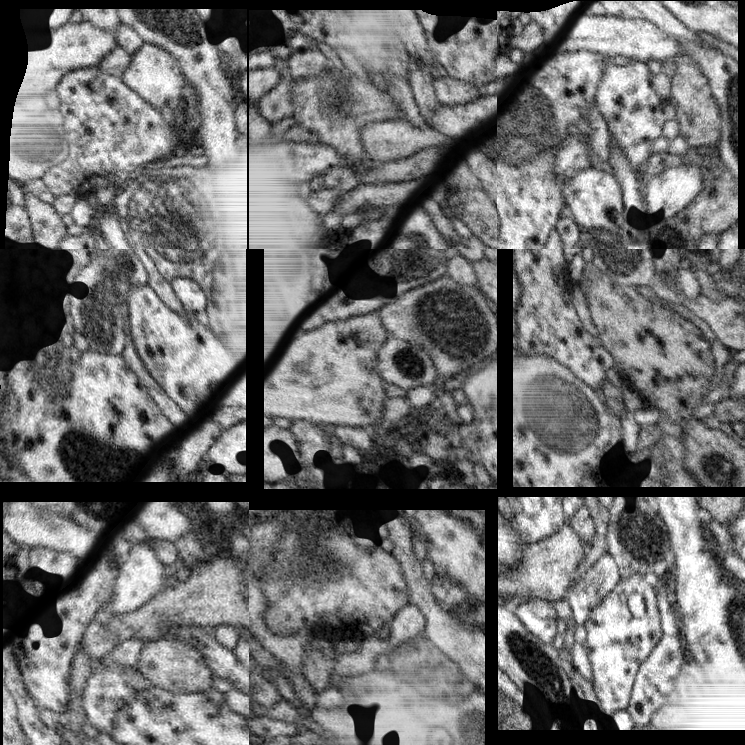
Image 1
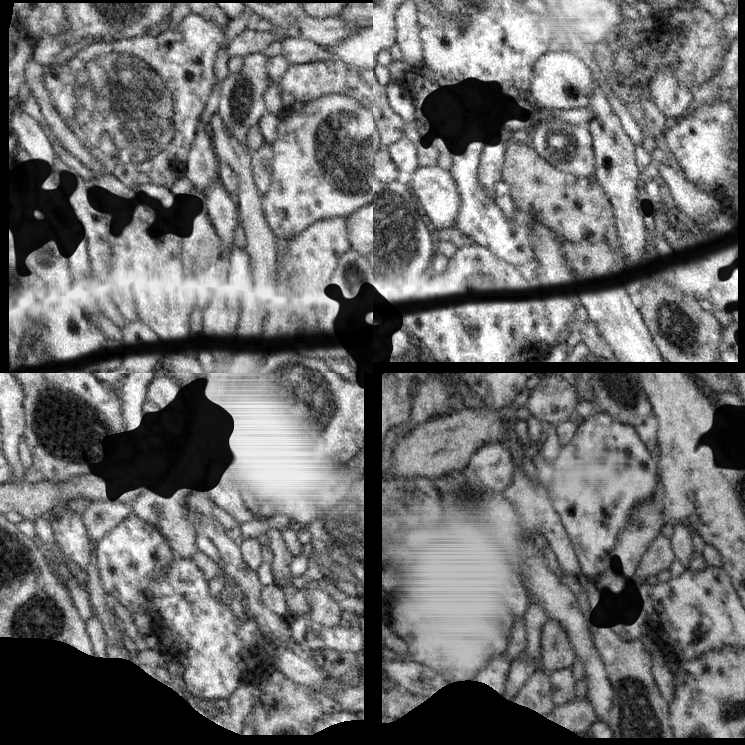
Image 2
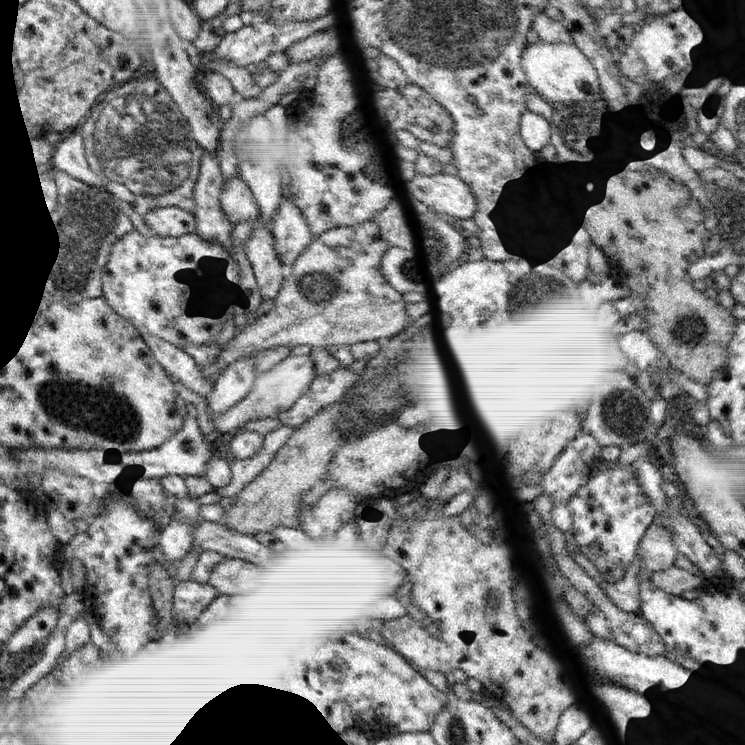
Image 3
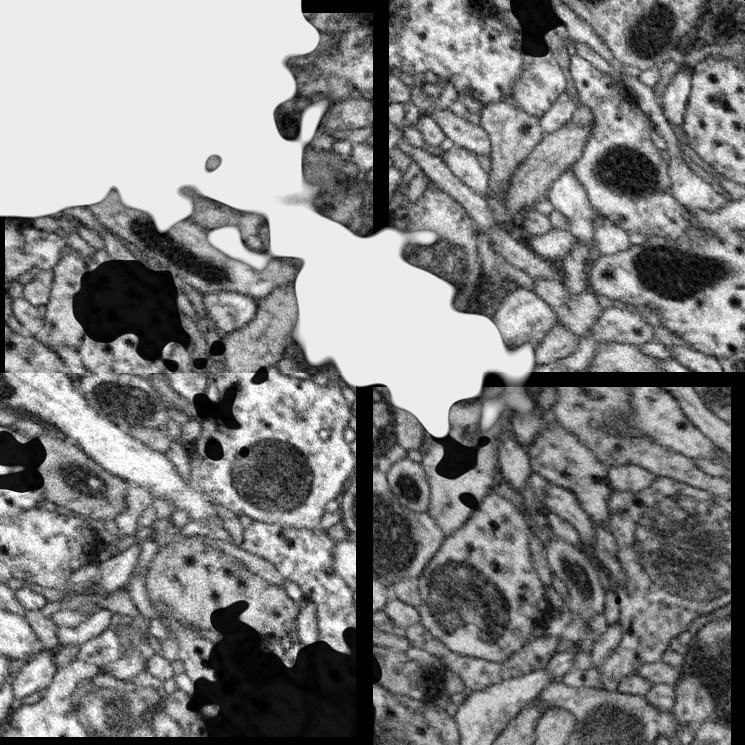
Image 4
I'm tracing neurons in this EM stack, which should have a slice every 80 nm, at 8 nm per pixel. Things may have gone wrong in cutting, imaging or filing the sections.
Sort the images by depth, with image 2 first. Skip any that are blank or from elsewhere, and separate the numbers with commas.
2, 4, 1, 3

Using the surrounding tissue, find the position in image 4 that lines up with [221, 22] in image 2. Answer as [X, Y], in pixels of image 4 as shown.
[628, 661]

